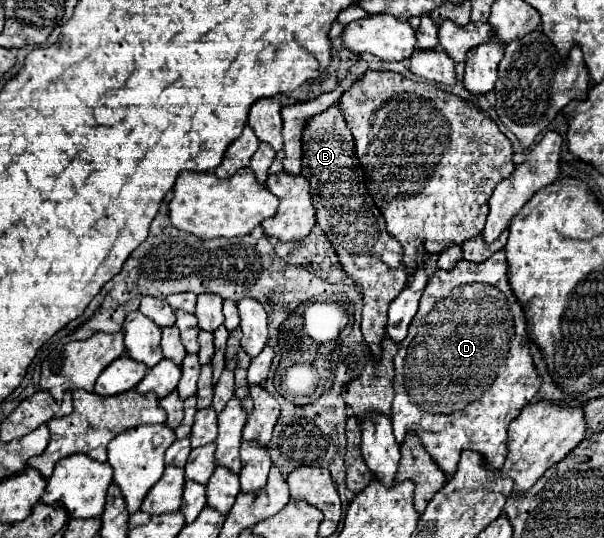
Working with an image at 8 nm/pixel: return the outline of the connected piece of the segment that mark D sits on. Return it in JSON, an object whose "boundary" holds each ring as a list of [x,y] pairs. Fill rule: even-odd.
{"boundary":[[[497,251],[495,255],[491,255],[491,259],[487,259],[481,265],[469,263],[469,261],[459,261],[451,271],[443,271],[437,269],[437,273],[431,277],[429,285],[423,291],[421,303],[419,303],[419,311],[409,327],[407,337],[403,339],[403,343],[399,343],[399,353],[395,355],[395,379],[393,379],[393,387],[395,387],[395,399],[393,399],[393,413],[391,413],[391,423],[393,423],[393,433],[399,445],[403,445],[405,435],[407,433],[415,433],[421,441],[421,445],[427,449],[427,453],[431,455],[431,459],[435,459],[435,465],[445,473],[445,477],[449,479],[455,471],[457,471],[457,463],[461,457],[461,451],[469,449],[475,451],[483,457],[483,463],[487,461],[487,469],[489,471],[497,471],[503,467],[503,461],[507,457],[507,427],[509,423],[515,419],[515,415],[519,415],[519,411],[531,403],[531,399],[537,395],[539,387],[541,387],[541,377],[537,373],[537,369],[533,367],[533,359],[529,355],[529,337],[527,337],[527,321],[523,315],[521,305],[517,303],[509,283],[507,283],[507,263],[505,263],[505,251]]]}

